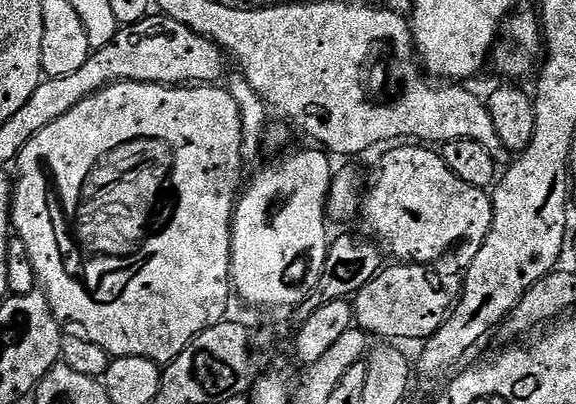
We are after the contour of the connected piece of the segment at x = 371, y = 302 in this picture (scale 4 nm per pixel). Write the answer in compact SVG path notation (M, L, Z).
M393 262L393 265L385 266L377 273L365 286L363 286L355 296L355 324L356 327L360 328L362 332L368 334L370 337L376 338L376 336L382 336L382 341L385 342L401 342L397 340L417 340L416 342L424 342L429 339L429 337L434 336L434 334L440 330L443 326L443 322L449 316L450 312L453 311L457 306L457 301L461 298L461 285L463 283L462 277L448 276L445 272L436 272L436 267L426 266L424 264L407 264L404 262Z

